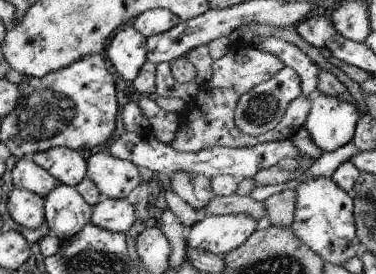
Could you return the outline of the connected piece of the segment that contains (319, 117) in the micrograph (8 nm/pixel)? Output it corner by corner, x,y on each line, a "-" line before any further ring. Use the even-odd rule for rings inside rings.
319,93
312,99
310,115
303,125
313,143
323,152
334,152
354,139
359,110
338,96

